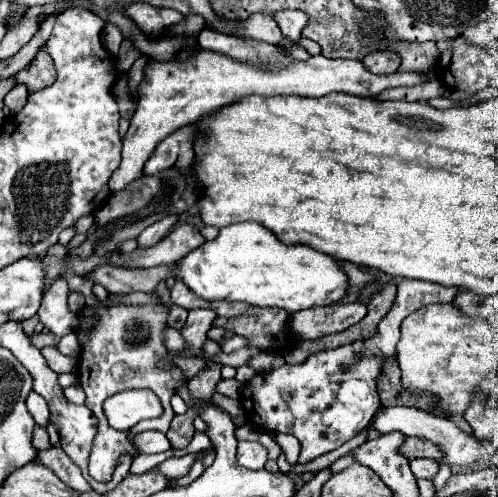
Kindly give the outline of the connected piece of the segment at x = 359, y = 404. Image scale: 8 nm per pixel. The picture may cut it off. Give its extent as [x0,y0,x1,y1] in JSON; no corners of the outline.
[240,278,460,464]

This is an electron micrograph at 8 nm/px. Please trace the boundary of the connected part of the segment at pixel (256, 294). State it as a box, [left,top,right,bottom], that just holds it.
[174,222,346,312]

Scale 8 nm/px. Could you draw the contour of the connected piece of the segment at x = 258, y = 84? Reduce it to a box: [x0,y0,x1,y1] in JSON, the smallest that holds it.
[108,50,430,192]

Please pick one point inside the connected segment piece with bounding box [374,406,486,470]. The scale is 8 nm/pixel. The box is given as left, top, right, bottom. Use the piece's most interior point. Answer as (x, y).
(460, 450)

